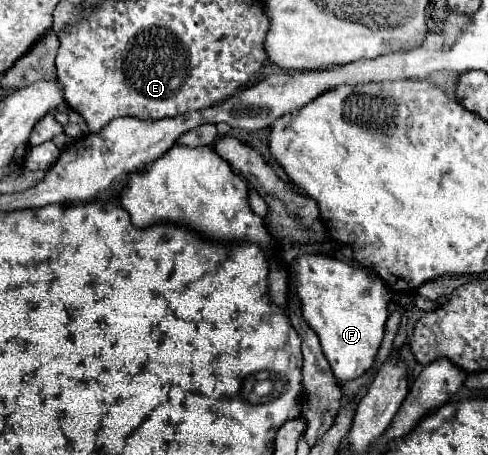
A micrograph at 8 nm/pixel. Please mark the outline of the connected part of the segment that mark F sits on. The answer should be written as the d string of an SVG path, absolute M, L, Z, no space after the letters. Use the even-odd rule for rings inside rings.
M298 255L290 261L290 269L294 271L302 317L316 331L336 379L350 381L360 377L372 367L382 343L392 291L370 269L366 271L328 255Z

